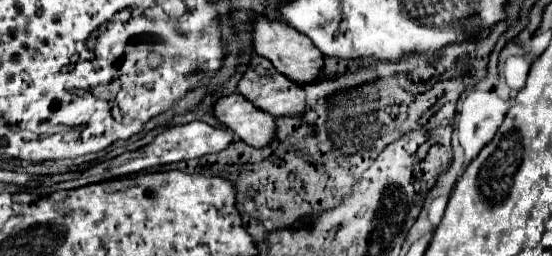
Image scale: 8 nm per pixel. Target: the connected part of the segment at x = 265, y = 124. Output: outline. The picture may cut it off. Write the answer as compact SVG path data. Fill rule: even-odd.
M241 94L221 98L215 104L215 116L253 148L269 146L275 138L275 118L255 108Z

